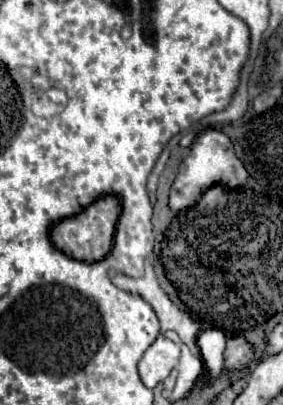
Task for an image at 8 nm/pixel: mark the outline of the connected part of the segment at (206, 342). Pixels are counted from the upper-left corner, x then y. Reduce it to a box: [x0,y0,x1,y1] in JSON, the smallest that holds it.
[198,329,226,377]

